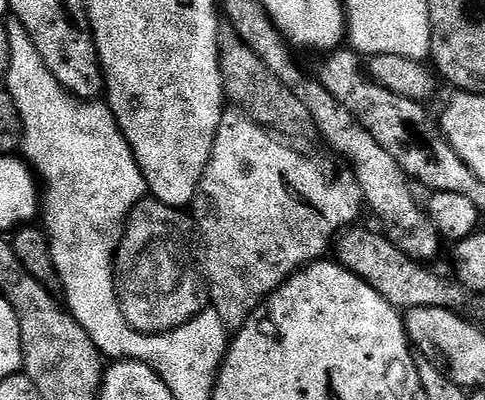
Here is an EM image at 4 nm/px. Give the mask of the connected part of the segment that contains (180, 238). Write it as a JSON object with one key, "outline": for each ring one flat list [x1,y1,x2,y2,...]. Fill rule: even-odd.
{"outline":[[153,197,141,199,126,221,126,233,114,257,114,281,118,301,128,325,144,335,173,333,177,327,190,323,211,306,210,289,203,272,194,264,196,224,185,210,159,203]]}

